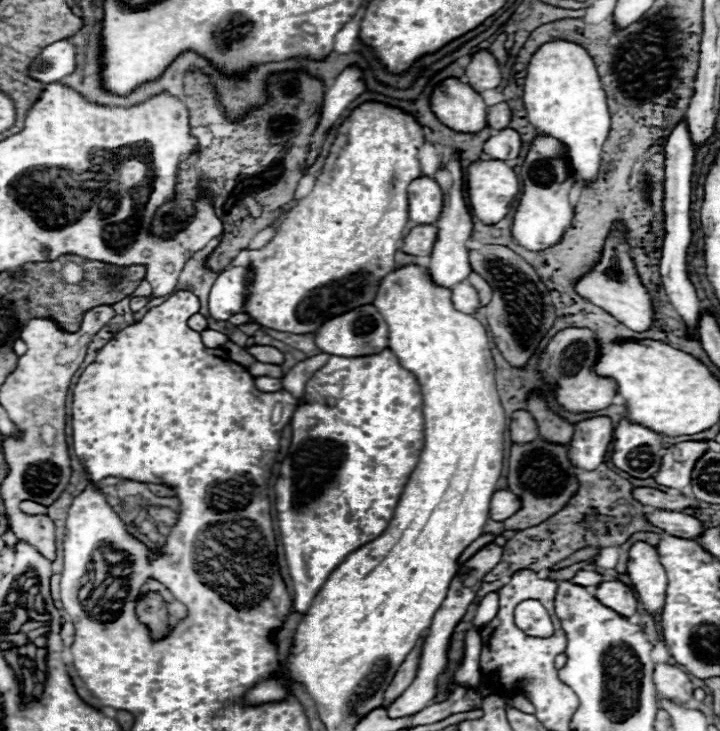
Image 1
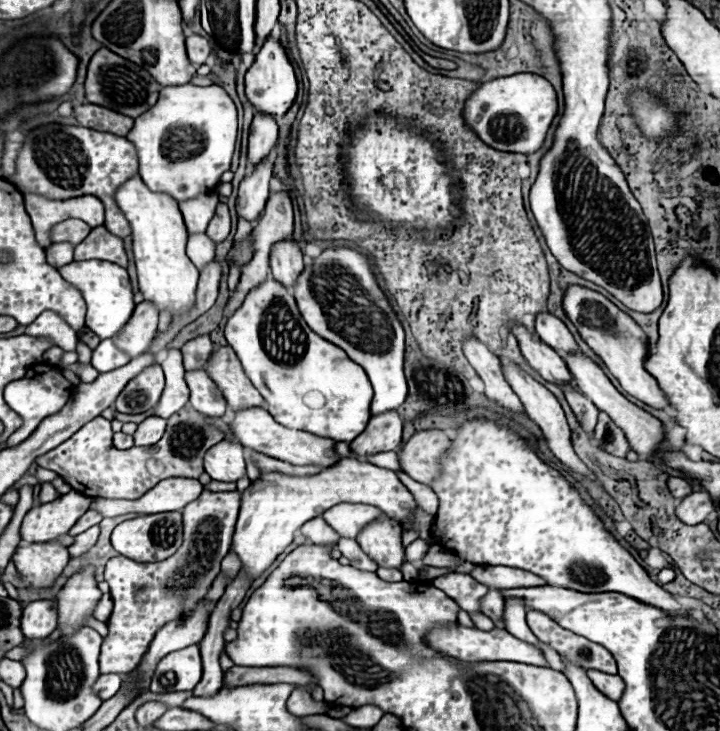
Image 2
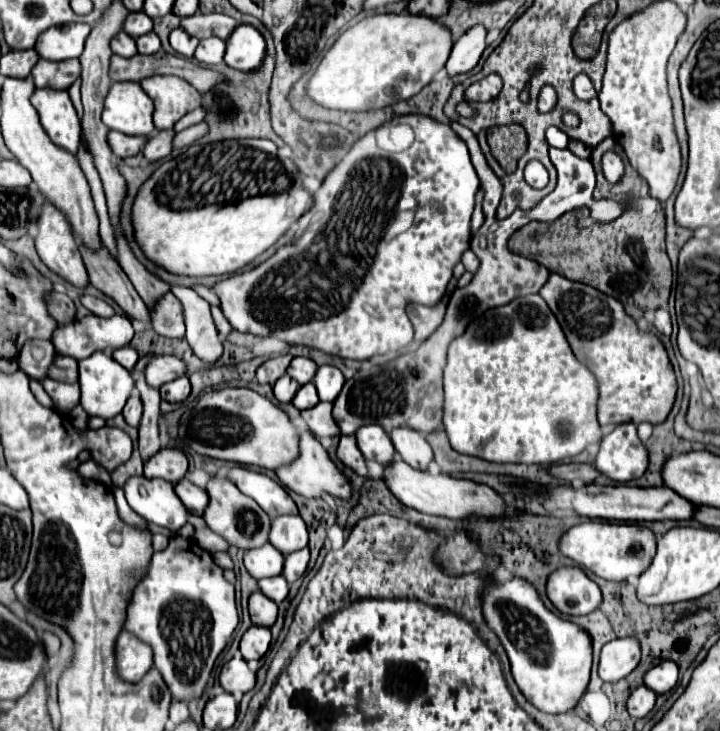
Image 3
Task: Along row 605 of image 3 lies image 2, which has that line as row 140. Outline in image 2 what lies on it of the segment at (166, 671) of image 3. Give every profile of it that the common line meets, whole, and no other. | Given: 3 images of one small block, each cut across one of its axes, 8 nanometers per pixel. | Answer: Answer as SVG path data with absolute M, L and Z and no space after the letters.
M170 86L162 88L158 104L134 120L128 140L140 156L140 176L152 192L168 194L176 202L198 198L216 190L220 176L230 170L236 146L236 106L222 86Z

